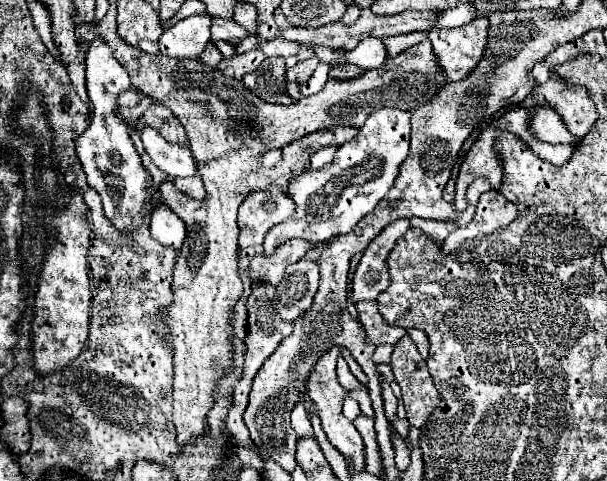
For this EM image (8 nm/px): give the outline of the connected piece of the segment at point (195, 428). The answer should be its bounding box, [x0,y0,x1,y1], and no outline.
[133,16,487,442]

